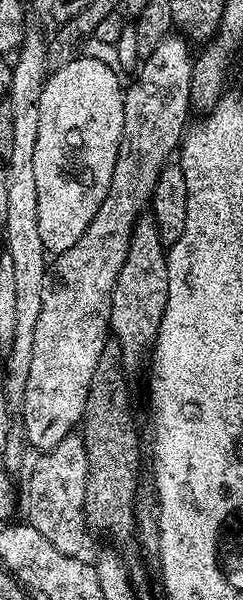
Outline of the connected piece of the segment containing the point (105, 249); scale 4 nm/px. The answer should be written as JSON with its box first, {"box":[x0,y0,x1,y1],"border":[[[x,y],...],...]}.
{"box":[19,33,195,452],"border":[[[170,33],[166,39],[159,41],[155,53],[151,53],[151,57],[144,59],[136,68],[132,76],[133,84],[130,87],[128,84],[124,88],[123,133],[119,141],[115,173],[111,173],[111,185],[107,189],[107,197],[103,197],[103,205],[99,205],[99,213],[91,217],[91,225],[87,225],[87,233],[83,233],[83,237],[79,237],[79,241],[75,241],[71,249],[56,256],[45,268],[41,294],[43,305],[39,308],[39,319],[35,321],[31,374],[27,376],[27,389],[19,404],[21,419],[25,422],[24,438],[28,446],[30,443],[31,446],[38,447],[36,449],[38,452],[47,452],[55,445],[59,445],[63,437],[74,434],[75,428],[84,416],[87,389],[91,385],[95,365],[99,365],[99,353],[103,353],[107,336],[110,334],[111,293],[115,289],[119,269],[123,269],[123,261],[127,259],[133,226],[138,217],[150,206],[155,181],[159,181],[161,168],[174,158],[175,152],[181,146],[187,124],[190,122],[189,94],[195,51],[189,46],[191,43],[188,38]]]}

